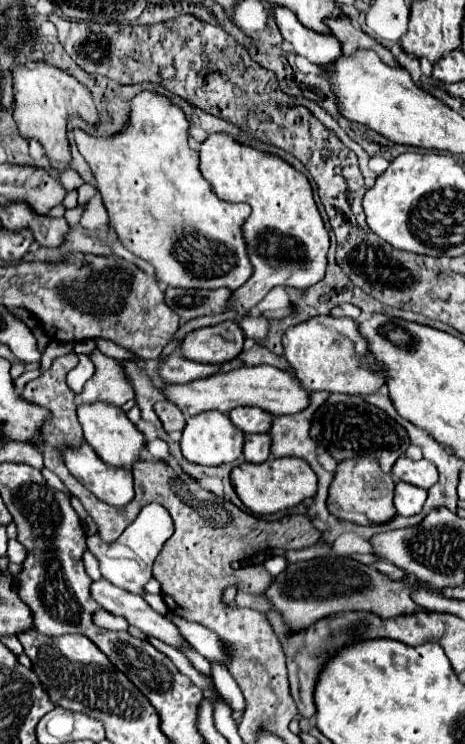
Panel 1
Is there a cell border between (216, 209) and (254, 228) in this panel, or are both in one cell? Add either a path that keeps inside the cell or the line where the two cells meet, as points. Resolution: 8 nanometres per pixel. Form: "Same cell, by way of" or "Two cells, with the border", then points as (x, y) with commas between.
Two cells, with the border (199, 158), (200, 172), (220, 200), (250, 205), (251, 214), (243, 225), (243, 235), (247, 244), (248, 256), (253, 266), (253, 274), (246, 282)

